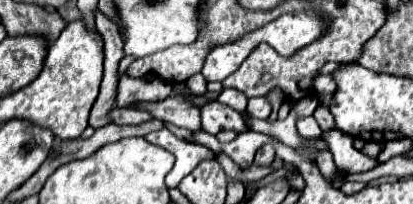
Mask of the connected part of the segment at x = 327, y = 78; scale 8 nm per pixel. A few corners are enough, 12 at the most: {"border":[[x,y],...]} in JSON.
{"border":[[332,73],[314,79],[319,104],[328,107],[336,90]]}

